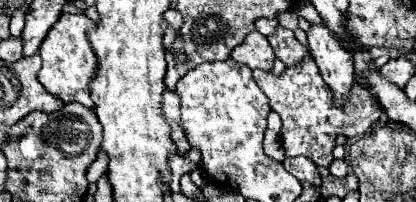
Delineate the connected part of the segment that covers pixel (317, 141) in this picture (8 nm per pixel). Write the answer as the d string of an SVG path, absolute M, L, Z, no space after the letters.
M307 56L303 64L285 68L279 76L265 70L253 70L253 78L269 98L271 108L283 120L281 144L285 154L307 156L317 166L329 166L333 162L333 148L337 136L347 136L347 138L361 136L381 116L379 104L357 82L353 84L351 96L345 100L345 104L335 104L335 96L331 96L331 90L319 76L319 68L315 68L315 60L311 60L311 56Z

